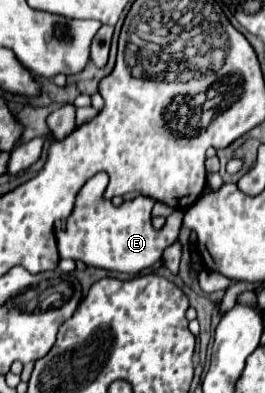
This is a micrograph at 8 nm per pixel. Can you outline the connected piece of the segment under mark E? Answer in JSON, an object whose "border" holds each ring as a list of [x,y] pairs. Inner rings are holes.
{"border":[[[99,172],[80,190],[76,198],[74,216],[68,218],[66,228],[56,232],[60,258],[82,260],[86,266],[104,268],[122,274],[140,274],[150,268],[156,260],[162,258],[162,252],[178,240],[182,228],[182,212],[176,210],[166,218],[166,224],[156,230],[152,226],[152,208],[154,200],[136,196],[124,200],[120,206],[114,206],[110,200],[104,200],[103,194],[109,183],[105,172]]]}

